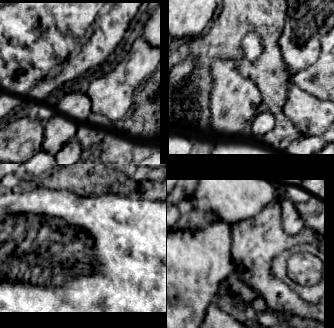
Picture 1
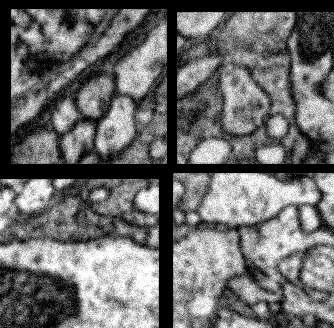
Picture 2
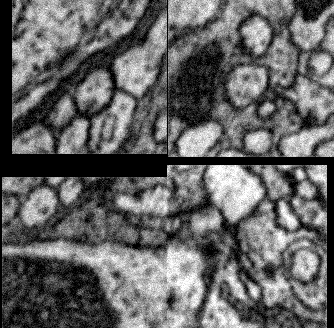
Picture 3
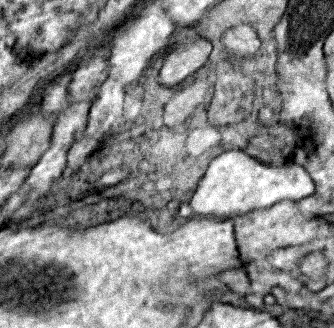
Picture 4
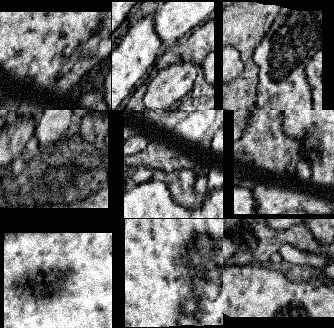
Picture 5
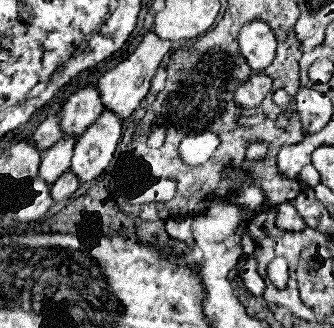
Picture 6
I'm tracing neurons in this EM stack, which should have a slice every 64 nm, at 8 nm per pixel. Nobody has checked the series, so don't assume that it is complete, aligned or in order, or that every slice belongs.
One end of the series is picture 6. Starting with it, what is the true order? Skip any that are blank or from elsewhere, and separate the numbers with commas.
6, 3, 1, 2, 4, 5

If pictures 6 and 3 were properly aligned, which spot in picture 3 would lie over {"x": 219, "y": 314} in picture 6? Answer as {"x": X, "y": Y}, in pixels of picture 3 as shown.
{"x": 211, "y": 315}

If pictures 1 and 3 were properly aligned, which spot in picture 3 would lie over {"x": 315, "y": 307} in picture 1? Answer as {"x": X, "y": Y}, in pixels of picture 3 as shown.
{"x": 314, "y": 305}

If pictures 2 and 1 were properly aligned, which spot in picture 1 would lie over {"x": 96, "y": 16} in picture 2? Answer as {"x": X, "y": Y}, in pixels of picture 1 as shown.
{"x": 72, "y": 29}

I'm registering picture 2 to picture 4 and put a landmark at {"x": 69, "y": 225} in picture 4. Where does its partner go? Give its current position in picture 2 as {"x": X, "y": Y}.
{"x": 61, "y": 240}

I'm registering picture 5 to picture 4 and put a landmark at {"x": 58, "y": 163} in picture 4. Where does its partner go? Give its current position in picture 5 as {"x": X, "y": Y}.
{"x": 61, "y": 123}

